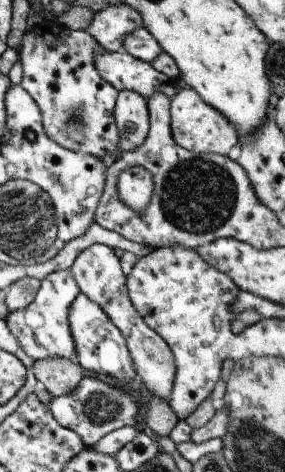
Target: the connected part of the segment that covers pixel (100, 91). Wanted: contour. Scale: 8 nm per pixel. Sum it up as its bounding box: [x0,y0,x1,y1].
[20,20,120,158]

